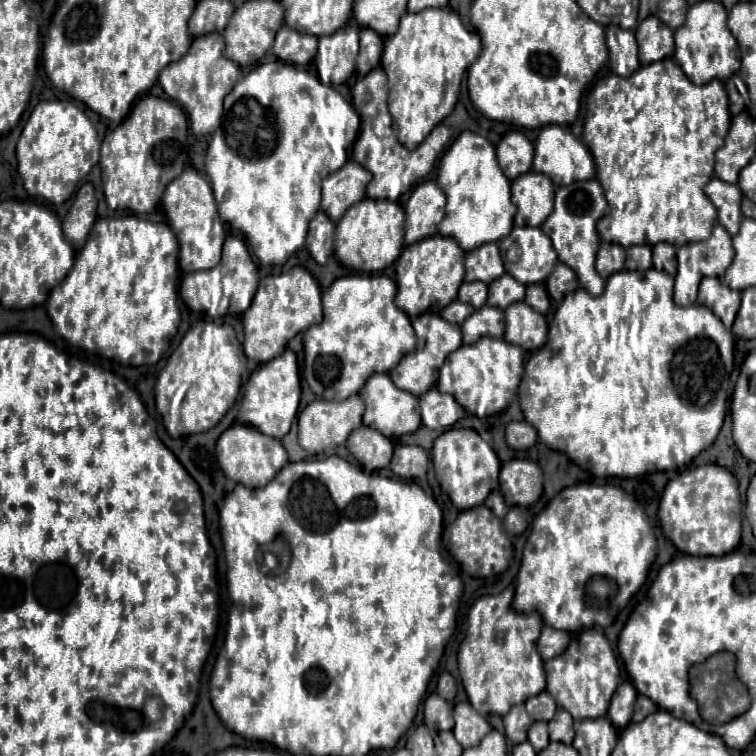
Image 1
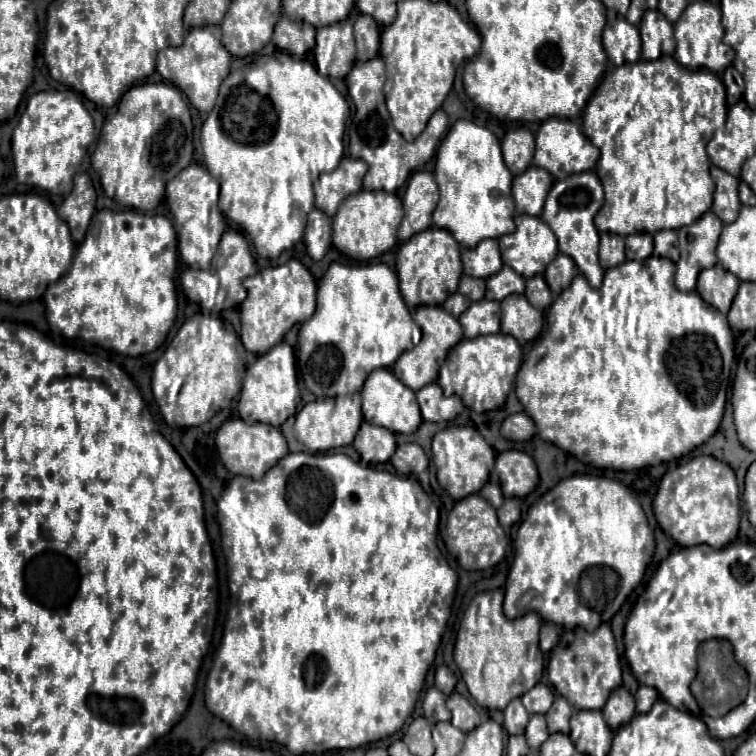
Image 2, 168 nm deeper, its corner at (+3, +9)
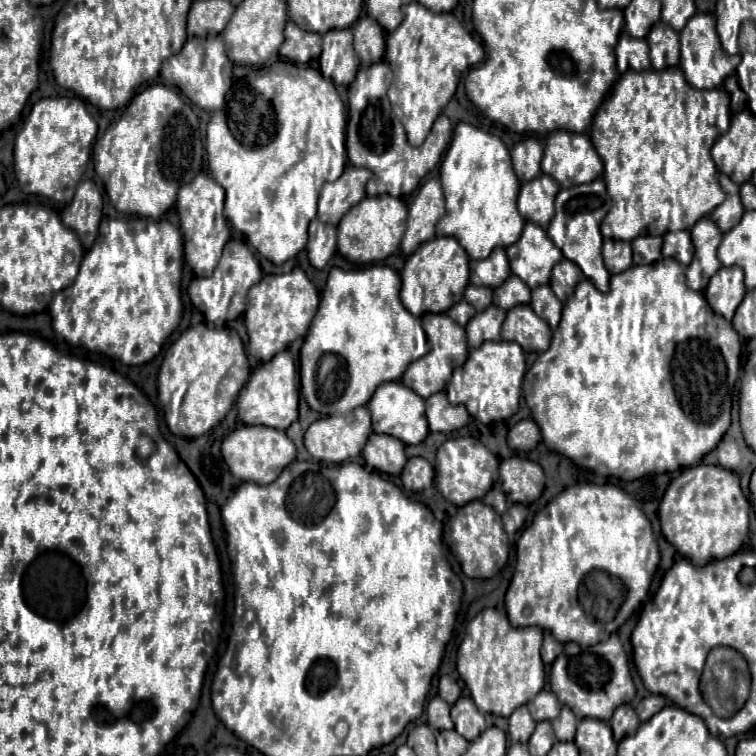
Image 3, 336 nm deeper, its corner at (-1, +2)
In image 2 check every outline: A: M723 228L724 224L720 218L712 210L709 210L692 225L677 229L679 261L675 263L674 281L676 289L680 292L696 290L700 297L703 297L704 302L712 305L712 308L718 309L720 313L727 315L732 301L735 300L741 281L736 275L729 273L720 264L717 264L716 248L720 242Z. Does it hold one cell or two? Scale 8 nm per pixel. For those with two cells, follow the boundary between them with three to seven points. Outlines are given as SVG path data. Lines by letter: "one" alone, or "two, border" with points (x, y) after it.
A: two, border (717, 264), (705, 268), (698, 275), (695, 289)

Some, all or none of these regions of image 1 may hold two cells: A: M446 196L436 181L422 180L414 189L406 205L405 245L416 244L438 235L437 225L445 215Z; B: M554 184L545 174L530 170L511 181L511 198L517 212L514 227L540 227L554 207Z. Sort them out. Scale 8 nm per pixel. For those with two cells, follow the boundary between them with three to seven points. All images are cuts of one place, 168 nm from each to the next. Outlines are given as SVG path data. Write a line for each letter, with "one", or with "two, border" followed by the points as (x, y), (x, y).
A: one
B: one

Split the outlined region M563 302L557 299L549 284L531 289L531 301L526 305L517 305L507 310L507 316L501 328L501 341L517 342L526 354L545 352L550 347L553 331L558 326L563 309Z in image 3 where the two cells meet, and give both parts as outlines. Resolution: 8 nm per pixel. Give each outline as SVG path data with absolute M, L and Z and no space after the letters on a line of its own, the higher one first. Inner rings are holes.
M549 284L531 289L529 306L537 316L540 316L541 320L544 320L550 326L552 331L560 322L563 305L564 303L557 299Z
M529 304L507 310L501 328L501 341L517 342L526 354L545 352L550 347L552 329L532 311Z

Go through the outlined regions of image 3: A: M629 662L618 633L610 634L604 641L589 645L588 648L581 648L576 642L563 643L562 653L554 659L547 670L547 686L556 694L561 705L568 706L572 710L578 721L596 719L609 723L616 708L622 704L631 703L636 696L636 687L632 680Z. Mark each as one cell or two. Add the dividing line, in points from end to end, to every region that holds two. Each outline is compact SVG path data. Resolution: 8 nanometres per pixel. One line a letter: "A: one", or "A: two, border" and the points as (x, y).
A: one

